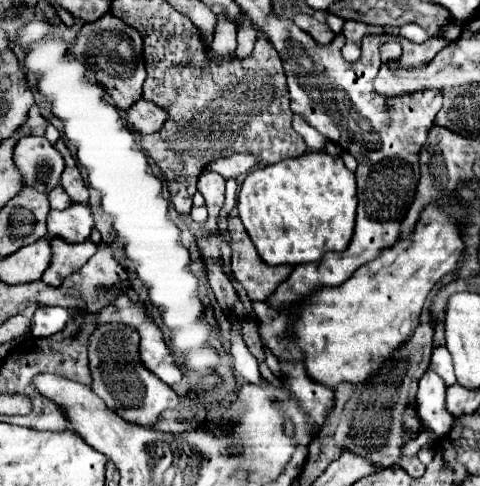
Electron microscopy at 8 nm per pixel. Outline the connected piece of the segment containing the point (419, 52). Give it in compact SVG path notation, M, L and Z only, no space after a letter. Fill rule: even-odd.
M395 36L395 40L401 42L403 46L403 54L401 54L403 68L425 68L437 56L437 52L445 46L445 42L437 36L429 38L423 44L413 44L401 36Z

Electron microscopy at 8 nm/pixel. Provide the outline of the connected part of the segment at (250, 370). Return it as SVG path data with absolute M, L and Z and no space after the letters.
M235 316L229 318L231 320L231 326L233 326L233 340L231 340L231 354L235 358L233 366L235 366L235 372L241 374L247 382L251 384L259 384L263 378L261 378L261 372L259 372L259 364L257 360L251 356L251 352L247 350L247 346L243 344L241 336L239 336L239 330L237 330L237 320Z

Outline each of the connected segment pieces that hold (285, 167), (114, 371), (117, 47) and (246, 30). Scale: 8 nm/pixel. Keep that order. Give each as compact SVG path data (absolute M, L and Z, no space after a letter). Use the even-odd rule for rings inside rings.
M307 152L297 158L269 164L263 170L249 172L249 176L241 184L237 208L239 218L265 264L297 266L305 262L317 262L327 252L343 252L351 242L357 208L355 174L345 168L339 156L329 156L325 152Z
M103 324L89 338L89 366L93 374L93 392L119 416L129 422L137 422L141 426L153 428L163 410L175 408L179 404L179 396L171 386L161 382L149 370L143 368L137 354L139 334L121 324Z
M107 12L95 22L79 22L71 54L75 60L83 62L87 70L95 74L97 82L107 90L113 104L121 112L125 112L135 100L141 98L141 86L145 80L143 34L133 26L125 24L121 18Z
M243 12L241 24L237 24L237 42L239 42L239 46L237 46L235 56L239 56L239 58L249 56L253 46L255 46L255 40L257 40L257 30L255 30L253 22L249 22L249 16L245 16L245 12Z

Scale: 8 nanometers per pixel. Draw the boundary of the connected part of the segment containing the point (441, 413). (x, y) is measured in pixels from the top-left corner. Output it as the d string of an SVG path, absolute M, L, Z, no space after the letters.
M431 368L419 380L417 414L425 428L431 428L437 436L447 436L453 428L453 414L445 408L445 382Z

